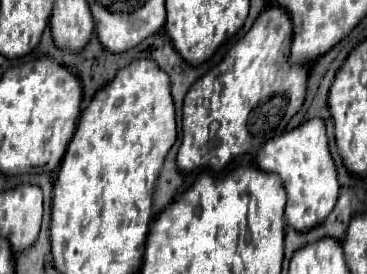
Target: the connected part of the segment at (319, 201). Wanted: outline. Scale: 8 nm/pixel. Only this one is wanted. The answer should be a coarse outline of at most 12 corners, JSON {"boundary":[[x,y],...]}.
{"boundary":[[325,123],[269,139],[259,169],[287,191],[285,223],[307,231],[339,195]]}

